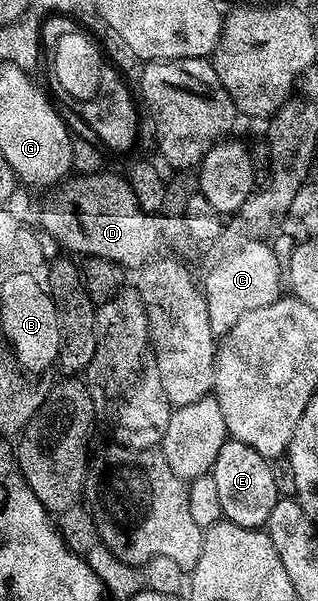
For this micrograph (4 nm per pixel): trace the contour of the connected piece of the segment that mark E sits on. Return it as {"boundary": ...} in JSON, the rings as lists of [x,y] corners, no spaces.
{"boundary":[[[230,437],[225,440],[223,449],[219,449],[219,457],[215,457],[211,473],[215,477],[219,502],[223,504],[224,518],[235,525],[264,528],[267,517],[279,498],[272,462],[255,453],[251,445],[243,445],[243,441]]]}

